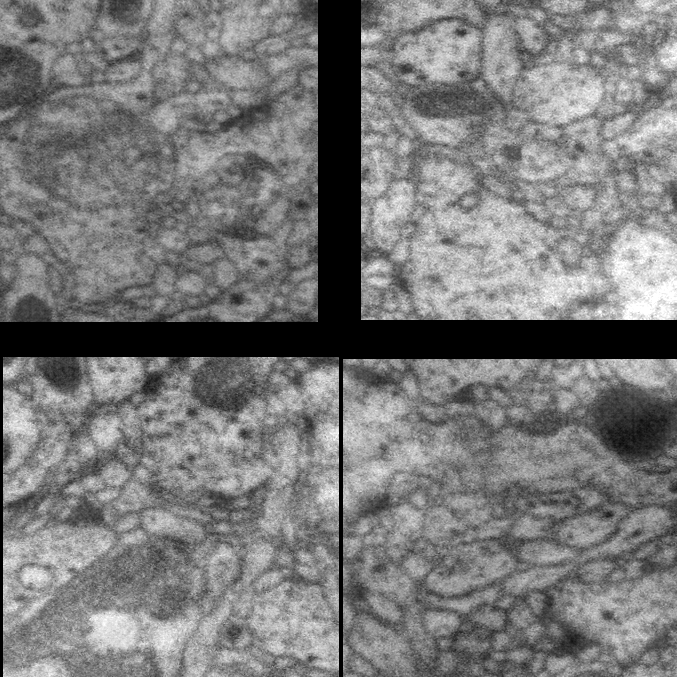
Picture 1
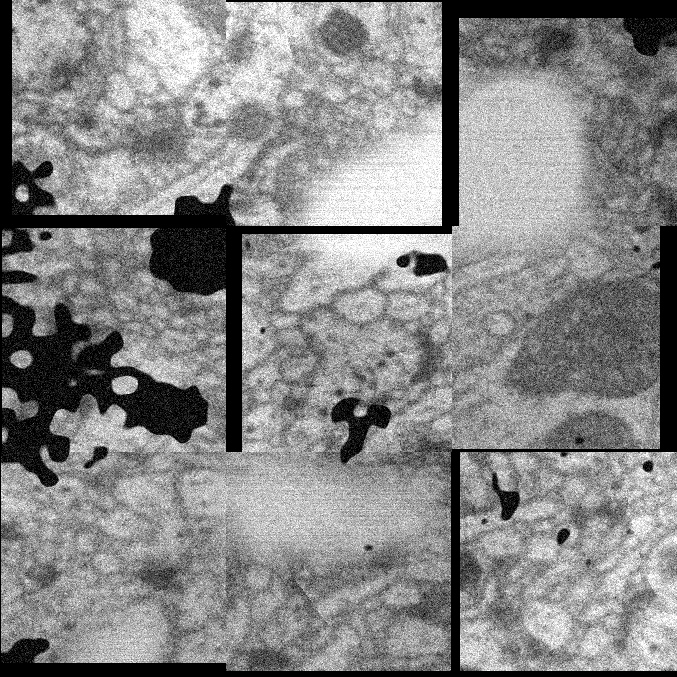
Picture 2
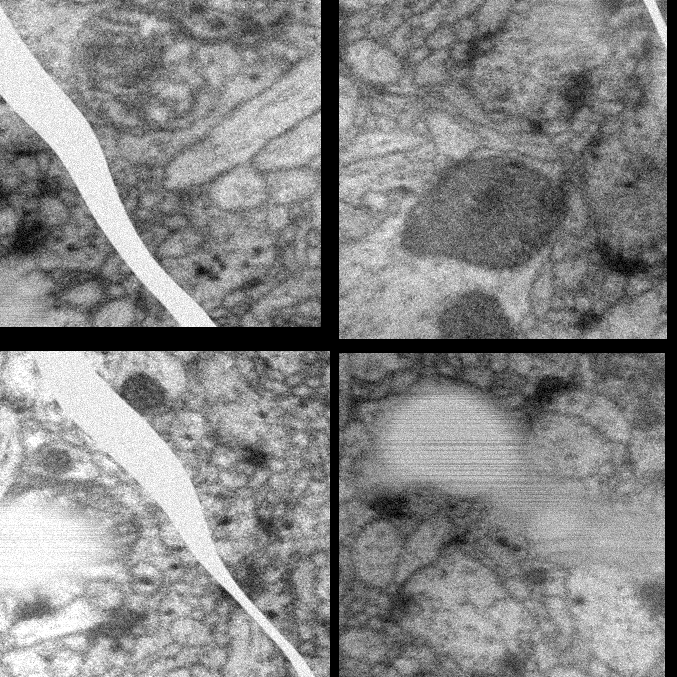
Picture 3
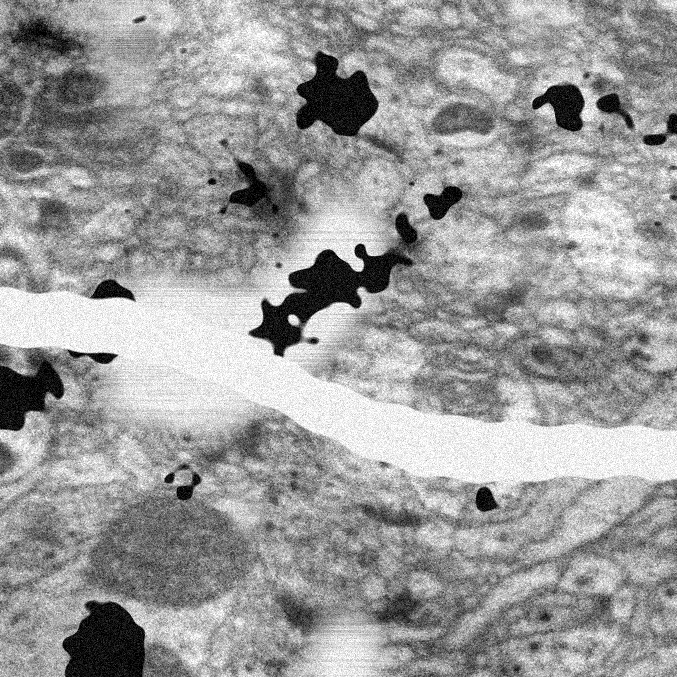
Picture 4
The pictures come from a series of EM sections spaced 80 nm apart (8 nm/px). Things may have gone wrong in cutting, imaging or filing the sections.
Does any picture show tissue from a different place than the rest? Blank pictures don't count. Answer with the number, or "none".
none

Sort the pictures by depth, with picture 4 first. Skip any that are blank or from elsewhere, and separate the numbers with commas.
4, 3, 2, 1

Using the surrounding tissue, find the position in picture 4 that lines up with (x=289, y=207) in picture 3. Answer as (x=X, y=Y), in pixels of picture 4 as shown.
(x=636, y=585)

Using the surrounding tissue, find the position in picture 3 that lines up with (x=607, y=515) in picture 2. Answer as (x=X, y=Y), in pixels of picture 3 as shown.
(x=125, y=631)

